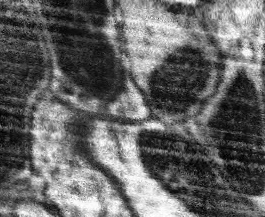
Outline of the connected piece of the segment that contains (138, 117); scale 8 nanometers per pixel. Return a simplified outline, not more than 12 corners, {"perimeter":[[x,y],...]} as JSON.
{"perimeter":[[128,70],[124,88],[105,106],[109,117],[138,122],[152,117]]}

